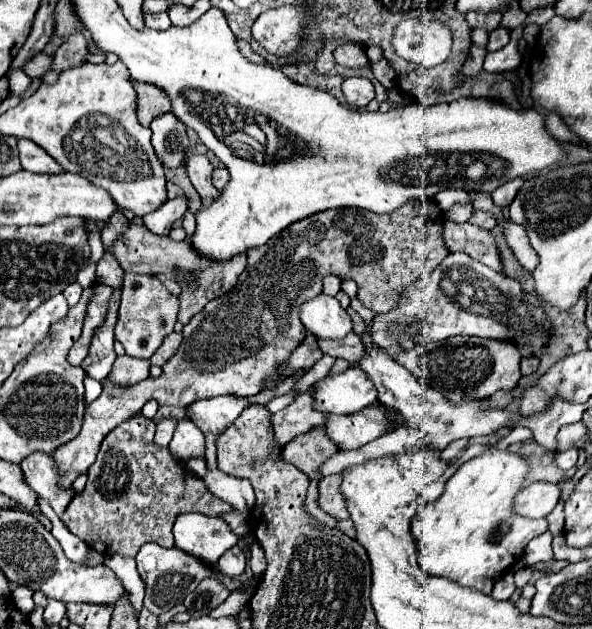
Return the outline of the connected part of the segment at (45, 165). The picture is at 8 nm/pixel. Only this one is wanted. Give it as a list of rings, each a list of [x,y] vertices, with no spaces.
[[[17,138],[17,148],[19,148],[19,160],[21,166],[29,172],[37,172],[37,174],[55,174],[55,172],[63,172],[61,166],[57,166],[57,162],[35,142],[29,142],[25,138]]]

